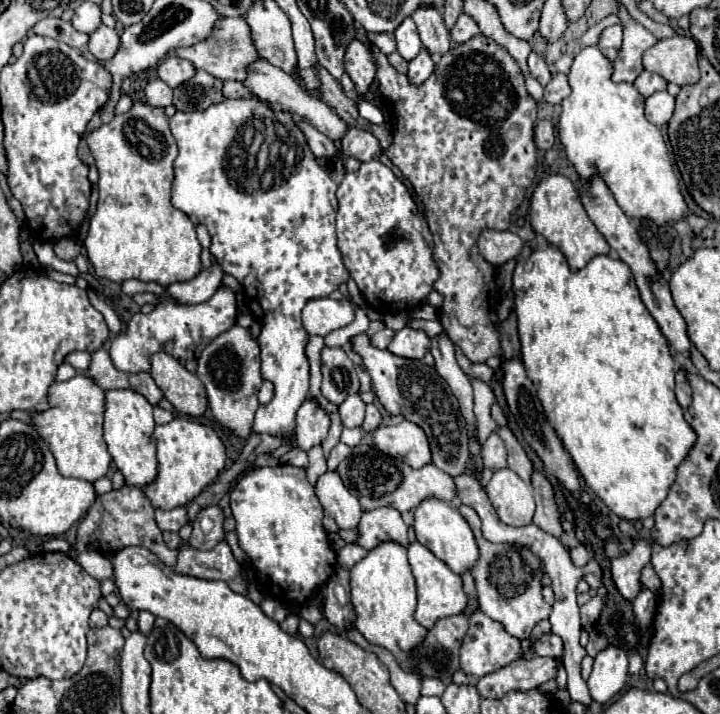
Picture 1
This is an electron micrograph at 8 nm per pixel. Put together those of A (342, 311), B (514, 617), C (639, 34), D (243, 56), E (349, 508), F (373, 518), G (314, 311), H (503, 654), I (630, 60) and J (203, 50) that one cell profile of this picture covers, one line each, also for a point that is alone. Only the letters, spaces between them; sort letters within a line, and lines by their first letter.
A G
B
C I
D J
E
F
H

